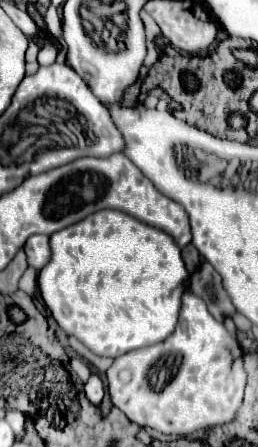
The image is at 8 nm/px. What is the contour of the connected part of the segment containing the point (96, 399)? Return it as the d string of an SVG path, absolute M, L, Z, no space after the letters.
M92 373L90 379L88 379L88 383L84 385L84 391L86 391L88 401L94 403L94 405L98 405L102 401L102 397L104 397L104 383L102 383L102 379L96 373Z

